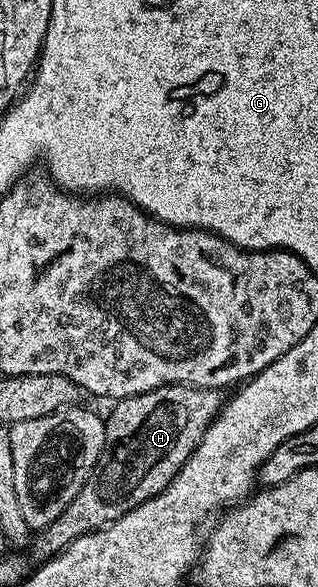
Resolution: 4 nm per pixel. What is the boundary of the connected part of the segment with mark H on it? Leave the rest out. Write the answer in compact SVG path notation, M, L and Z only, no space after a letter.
M164 385L155 391L147 391L143 395L123 397L110 411L105 422L105 446L99 455L97 465L83 483L79 495L71 499L67 511L55 519L47 528L40 530L32 538L33 553L38 562L48 561L55 554L63 552L75 539L93 533L104 525L110 525L115 519L127 515L139 503L159 495L171 483L171 479L187 463L187 459L199 447L207 427L217 418L223 404L223 397L216 389L196 389L193 385Z

